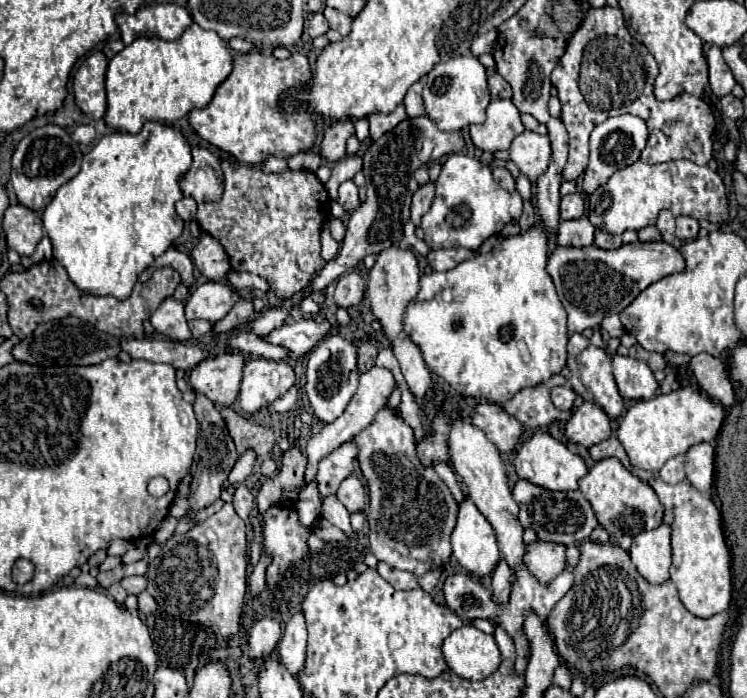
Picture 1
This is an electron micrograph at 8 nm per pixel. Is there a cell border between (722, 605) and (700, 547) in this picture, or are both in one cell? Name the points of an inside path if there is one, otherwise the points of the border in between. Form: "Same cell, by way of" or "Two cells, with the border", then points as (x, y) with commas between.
Same cell, by way of (717, 600)

